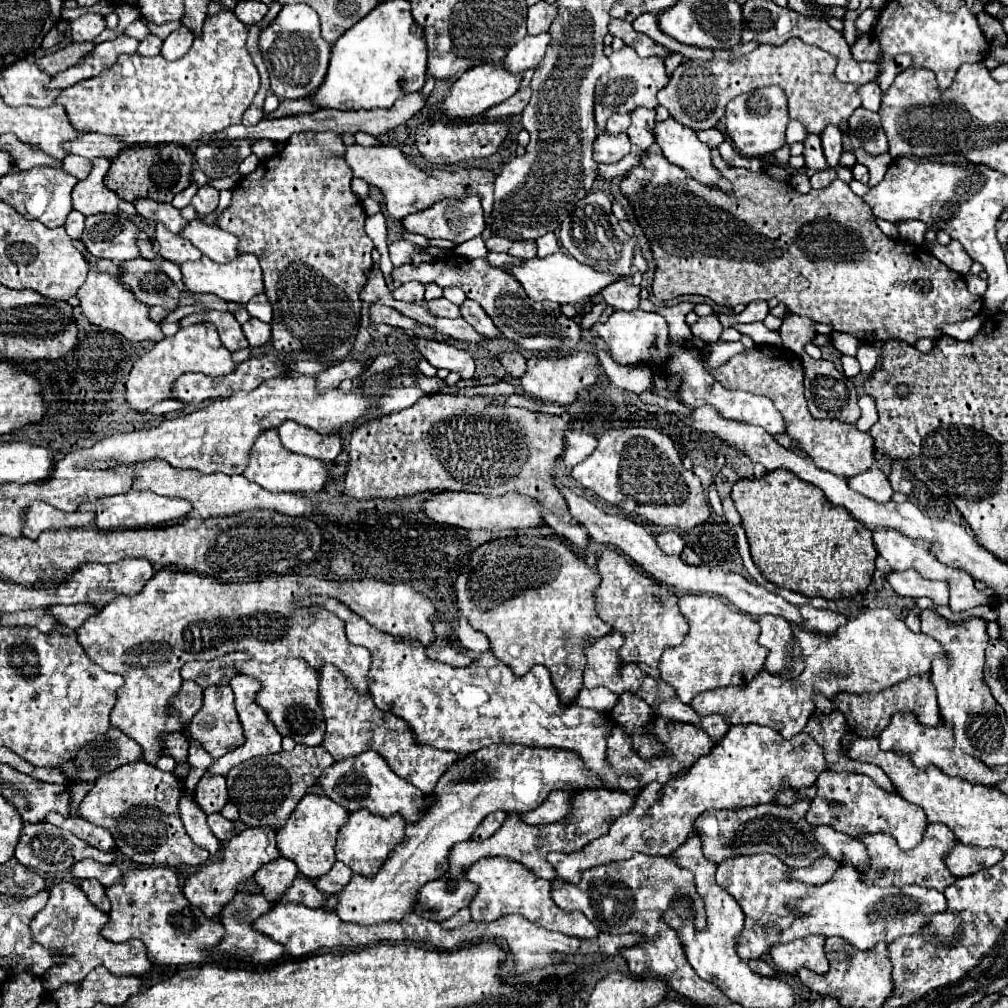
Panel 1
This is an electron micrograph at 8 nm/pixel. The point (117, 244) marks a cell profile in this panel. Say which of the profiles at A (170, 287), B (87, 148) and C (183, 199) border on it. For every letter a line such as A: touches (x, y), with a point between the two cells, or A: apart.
A: touches (130, 259)
B: apart
C: apart

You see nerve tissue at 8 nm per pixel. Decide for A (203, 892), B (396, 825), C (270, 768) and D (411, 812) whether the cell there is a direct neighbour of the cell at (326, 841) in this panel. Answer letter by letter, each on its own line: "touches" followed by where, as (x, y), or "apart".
A: touches (276, 843)
B: touches (336, 836)
C: touches (291, 811)
D: touches (336, 802)

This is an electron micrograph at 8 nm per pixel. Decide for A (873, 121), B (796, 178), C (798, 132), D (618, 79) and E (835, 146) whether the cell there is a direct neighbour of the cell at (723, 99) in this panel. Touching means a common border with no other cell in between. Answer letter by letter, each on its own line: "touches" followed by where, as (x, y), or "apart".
A: touches (852, 112)
B: apart
C: touches (801, 123)
D: touches (659, 90)
E: touches (826, 126)

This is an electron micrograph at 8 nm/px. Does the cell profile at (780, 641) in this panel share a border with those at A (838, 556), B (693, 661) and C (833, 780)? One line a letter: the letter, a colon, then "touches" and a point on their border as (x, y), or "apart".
A: apart
B: touches (760, 644)
C: apart

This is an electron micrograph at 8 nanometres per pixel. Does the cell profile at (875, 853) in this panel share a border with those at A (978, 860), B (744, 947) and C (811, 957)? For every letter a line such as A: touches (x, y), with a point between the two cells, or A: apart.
A: touches (945, 863)
B: touches (897, 886)
C: apart

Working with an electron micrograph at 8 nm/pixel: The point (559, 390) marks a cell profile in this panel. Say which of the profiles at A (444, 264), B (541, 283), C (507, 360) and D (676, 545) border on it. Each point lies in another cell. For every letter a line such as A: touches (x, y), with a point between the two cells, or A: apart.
A: touches (566, 354)
B: apart
C: touches (525, 370)
D: apart

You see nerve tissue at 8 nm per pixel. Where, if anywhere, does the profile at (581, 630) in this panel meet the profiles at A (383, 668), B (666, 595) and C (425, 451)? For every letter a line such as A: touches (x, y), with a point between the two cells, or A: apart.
A: touches (529, 670)
B: touches (594, 601)
C: touches (568, 544)

